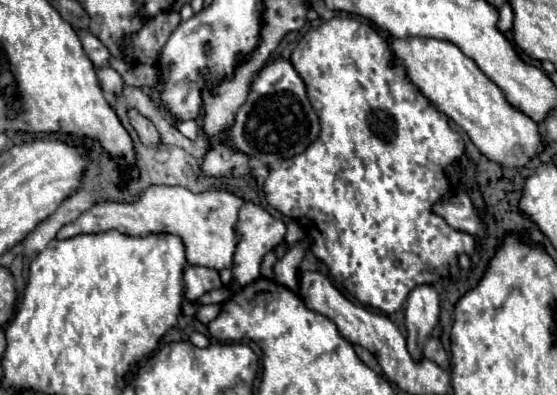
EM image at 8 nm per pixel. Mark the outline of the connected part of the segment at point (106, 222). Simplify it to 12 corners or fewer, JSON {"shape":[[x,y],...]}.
{"shape":[[148,187],[64,225],[80,233],[182,237],[188,265],[232,269],[244,199]]}

